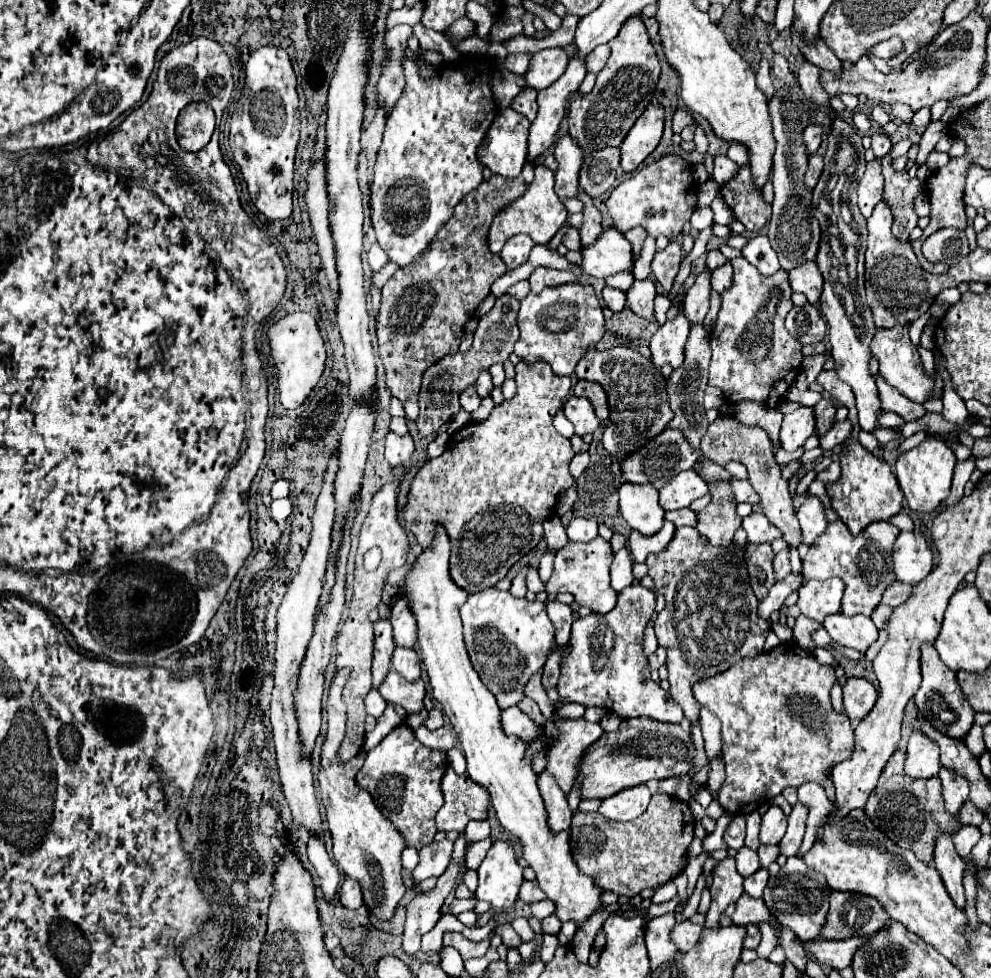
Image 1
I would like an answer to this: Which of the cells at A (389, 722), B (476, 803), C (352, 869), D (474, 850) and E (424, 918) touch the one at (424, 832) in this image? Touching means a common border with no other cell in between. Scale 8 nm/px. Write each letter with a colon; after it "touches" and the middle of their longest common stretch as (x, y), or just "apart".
A: touches (385, 736)
B: touches (443, 799)
C: touches (377, 805)
D: apart
E: apart

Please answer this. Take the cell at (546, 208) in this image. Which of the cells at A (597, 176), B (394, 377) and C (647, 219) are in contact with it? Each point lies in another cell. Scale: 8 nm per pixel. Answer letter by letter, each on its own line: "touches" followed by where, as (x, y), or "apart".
A: apart
B: touches (504, 208)
C: apart

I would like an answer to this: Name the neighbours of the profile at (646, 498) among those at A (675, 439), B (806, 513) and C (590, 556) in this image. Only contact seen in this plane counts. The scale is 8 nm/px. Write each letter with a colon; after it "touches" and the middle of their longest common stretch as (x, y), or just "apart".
A: touches (642, 483)
B: apart
C: apart

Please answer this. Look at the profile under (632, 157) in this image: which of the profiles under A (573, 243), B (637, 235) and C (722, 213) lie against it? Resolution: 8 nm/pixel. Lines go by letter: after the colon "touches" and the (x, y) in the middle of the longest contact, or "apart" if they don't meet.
A: apart
B: apart
C: apart

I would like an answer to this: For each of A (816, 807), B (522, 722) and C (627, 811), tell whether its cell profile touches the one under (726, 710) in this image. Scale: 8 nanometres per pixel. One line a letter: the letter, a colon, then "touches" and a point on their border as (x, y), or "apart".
A: touches (819, 785)
B: apart
C: apart

